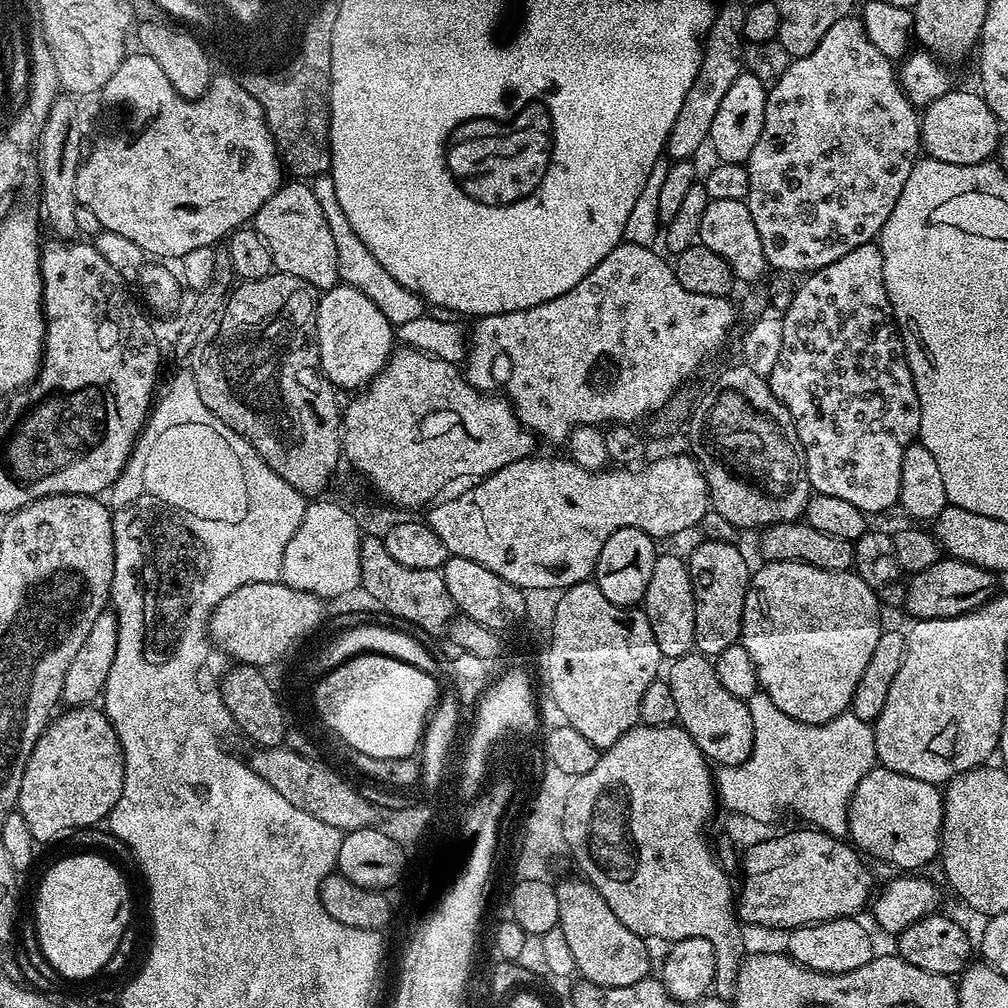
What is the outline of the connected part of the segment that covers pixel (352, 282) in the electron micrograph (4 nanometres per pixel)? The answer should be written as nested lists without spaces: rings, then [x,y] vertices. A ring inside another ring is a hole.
[[[319,175],[311,181],[310,187],[314,198],[318,198],[318,206],[322,206],[322,214],[326,214],[326,222],[330,222],[330,234],[334,234],[334,250],[338,250],[338,274],[340,280],[349,284],[354,290],[360,290],[378,306],[390,323],[399,326],[411,322],[414,318],[425,315],[426,304],[418,294],[406,290],[400,282],[390,278],[390,274],[378,263],[378,258],[366,250],[366,242],[354,234],[354,226],[342,214],[342,206],[338,206],[338,194],[334,194],[334,182],[331,175]]]

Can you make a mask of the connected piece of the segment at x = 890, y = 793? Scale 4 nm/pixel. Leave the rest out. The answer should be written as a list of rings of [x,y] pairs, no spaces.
[[[879,766],[870,769],[866,778],[858,782],[852,801],[848,804],[848,836],[851,843],[861,853],[869,852],[888,864],[897,864],[900,870],[920,870],[923,864],[928,864],[931,860],[933,863],[937,859],[943,821],[944,793],[937,785]]]

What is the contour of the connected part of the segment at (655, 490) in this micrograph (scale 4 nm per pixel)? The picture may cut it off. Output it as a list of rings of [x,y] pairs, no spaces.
[[[533,454],[525,458],[525,460],[510,462],[506,466],[502,466],[502,470],[491,472],[489,476],[485,476],[479,482],[473,483],[476,484],[473,488],[468,488],[465,492],[460,492],[457,496],[450,497],[449,500],[441,499],[439,502],[433,503],[427,509],[427,512],[429,512],[428,516],[426,515],[426,523],[434,530],[434,534],[438,534],[438,538],[442,538],[442,546],[446,546],[449,556],[470,558],[470,562],[478,562],[478,566],[486,566],[486,570],[494,570],[494,574],[498,574],[498,578],[510,582],[514,587],[521,590],[529,590],[528,588],[556,588],[555,590],[563,590],[575,584],[581,584],[595,573],[596,563],[602,554],[602,546],[606,546],[606,538],[610,538],[610,534],[614,534],[623,528],[637,528],[653,538],[676,536],[679,532],[688,532],[691,528],[695,529],[699,525],[701,518],[710,511],[706,478],[702,474],[699,464],[696,463],[691,455],[664,456],[661,460],[654,461],[653,464],[647,464],[645,463],[637,468],[632,466],[612,466],[607,470],[591,472],[582,466],[578,466],[575,459],[572,458],[568,458],[568,460],[547,460],[544,456]]]

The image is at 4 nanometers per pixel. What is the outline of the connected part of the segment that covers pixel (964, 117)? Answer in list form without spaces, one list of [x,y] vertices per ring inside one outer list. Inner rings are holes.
[[[949,90],[942,98],[923,105],[920,116],[920,146],[929,160],[950,162],[954,166],[970,166],[991,161],[997,155],[1002,125],[979,91]]]

